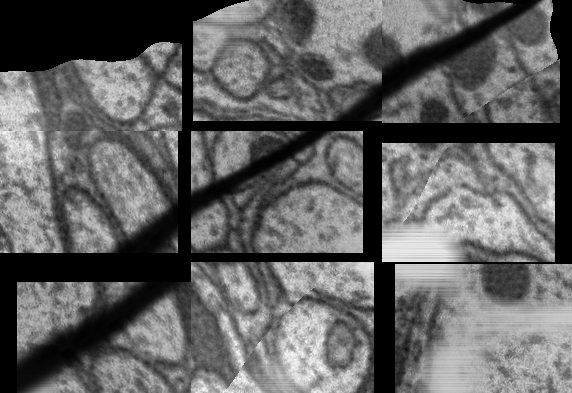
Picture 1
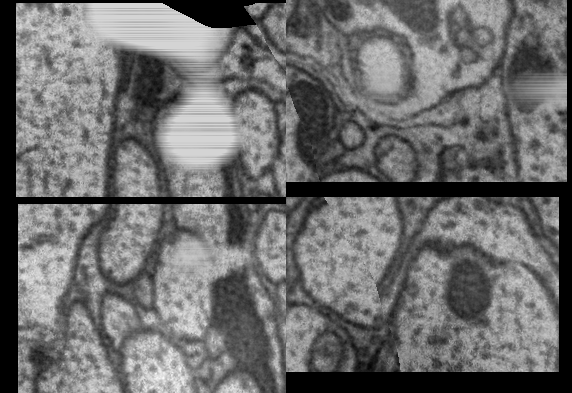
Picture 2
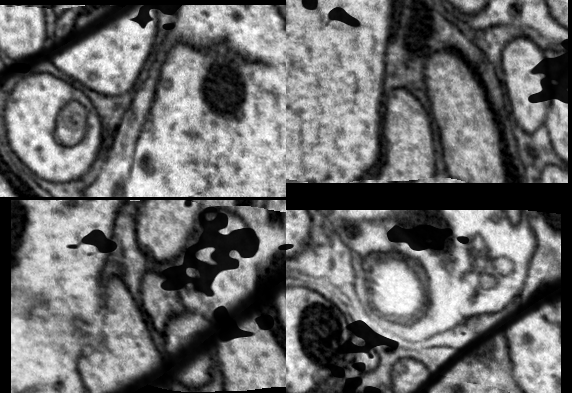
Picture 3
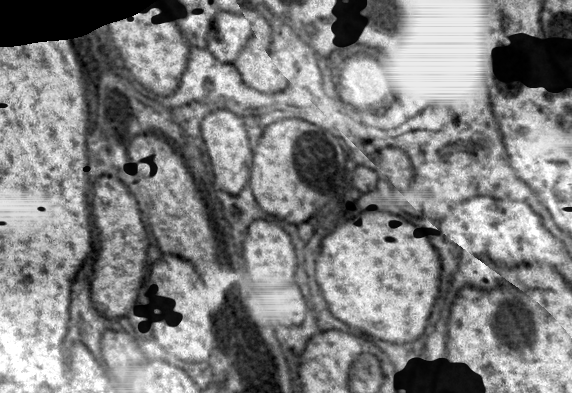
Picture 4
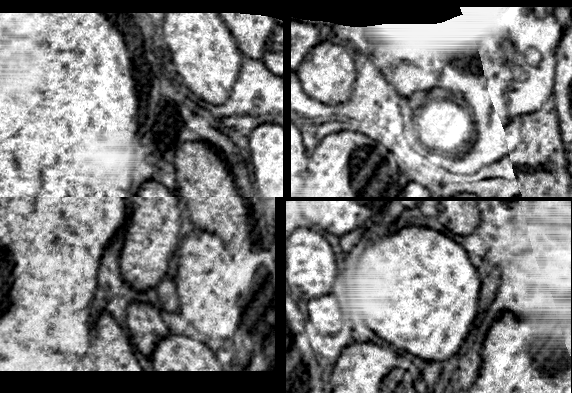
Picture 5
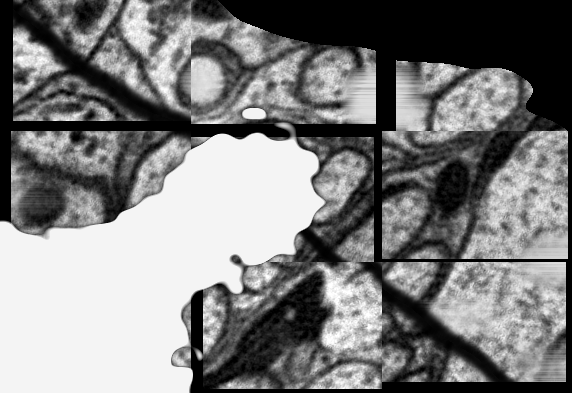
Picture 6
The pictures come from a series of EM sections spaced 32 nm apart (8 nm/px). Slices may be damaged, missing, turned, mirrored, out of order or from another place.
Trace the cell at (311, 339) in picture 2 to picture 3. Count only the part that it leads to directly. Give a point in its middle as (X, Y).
(31, 113)

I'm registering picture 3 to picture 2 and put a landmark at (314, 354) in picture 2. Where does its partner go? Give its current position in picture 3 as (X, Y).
(58, 123)

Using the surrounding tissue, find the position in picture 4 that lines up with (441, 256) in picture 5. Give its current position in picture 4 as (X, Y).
(401, 239)

